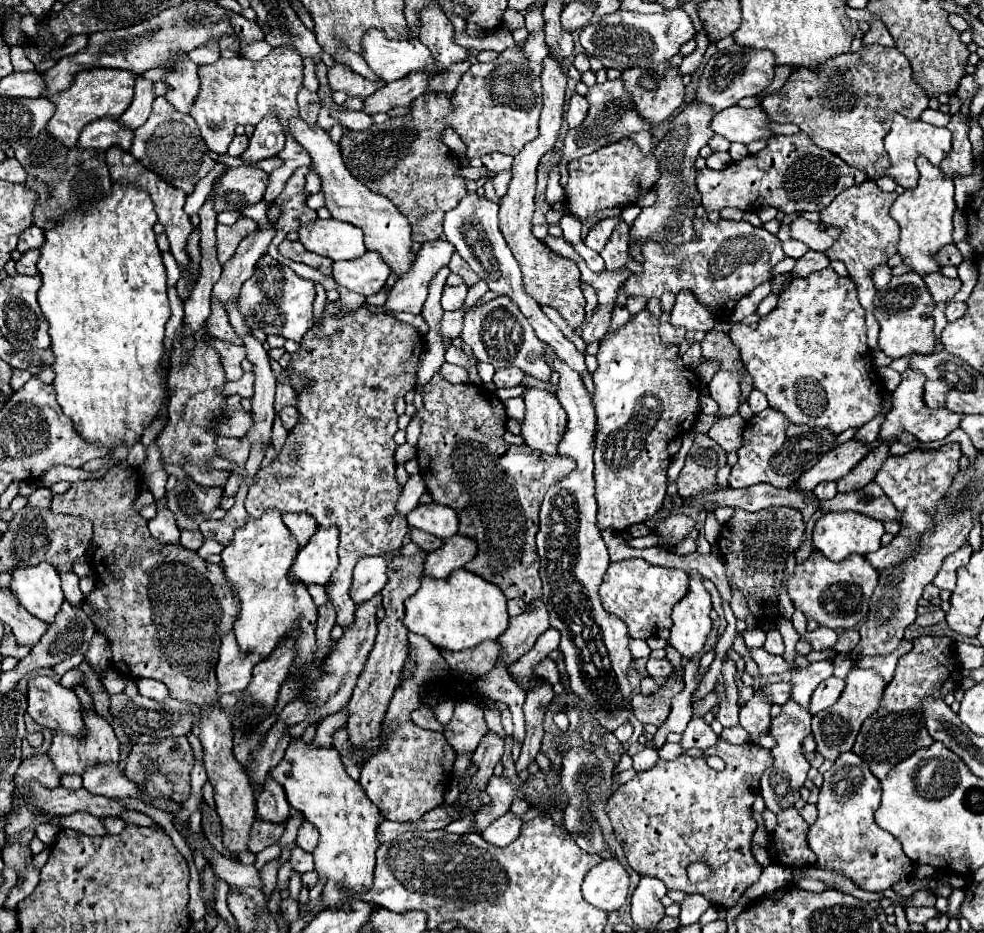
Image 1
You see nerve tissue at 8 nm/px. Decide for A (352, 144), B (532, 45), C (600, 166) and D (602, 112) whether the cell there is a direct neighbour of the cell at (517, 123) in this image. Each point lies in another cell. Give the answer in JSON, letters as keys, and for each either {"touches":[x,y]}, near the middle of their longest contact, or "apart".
{"A":{"touches":[449,112]},"B":{"touches":[529,58]},"C":"apart","D":"apart"}

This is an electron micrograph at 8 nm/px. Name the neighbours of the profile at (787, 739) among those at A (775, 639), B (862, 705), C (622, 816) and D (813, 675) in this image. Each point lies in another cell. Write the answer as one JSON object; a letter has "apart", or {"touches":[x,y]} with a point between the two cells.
{"A":"apart","B":{"touches":[811,724]},"C":{"touches":[772,763]},"D":{"touches":[799,704]}}

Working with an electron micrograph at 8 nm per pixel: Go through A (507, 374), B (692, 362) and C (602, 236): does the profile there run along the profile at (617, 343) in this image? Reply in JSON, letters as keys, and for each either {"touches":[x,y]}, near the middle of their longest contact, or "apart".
{"A":"apart","B":{"touches":[685,365]},"C":"apart"}

